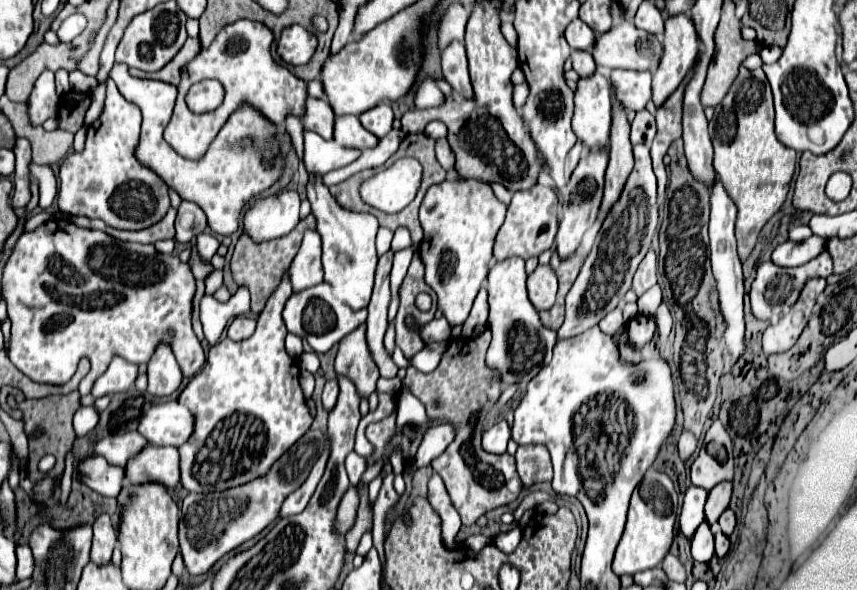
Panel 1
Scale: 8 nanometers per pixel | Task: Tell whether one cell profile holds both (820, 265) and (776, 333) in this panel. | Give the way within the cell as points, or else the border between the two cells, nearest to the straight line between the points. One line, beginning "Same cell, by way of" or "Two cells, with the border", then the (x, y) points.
Two cells, with the border (778, 317), (789, 310), (790, 307), (793, 307), (793, 304), (799, 299), (799, 294), (807, 280), (810, 280), (812, 277), (823, 277), (826, 279)

